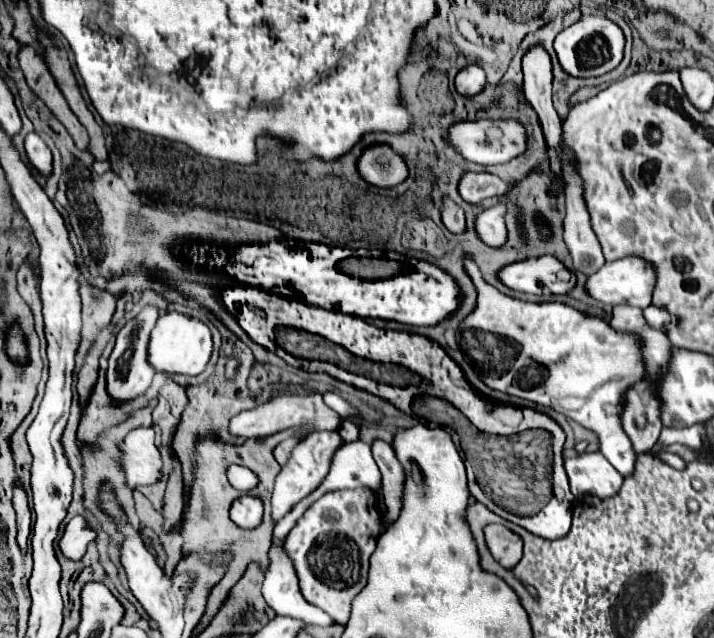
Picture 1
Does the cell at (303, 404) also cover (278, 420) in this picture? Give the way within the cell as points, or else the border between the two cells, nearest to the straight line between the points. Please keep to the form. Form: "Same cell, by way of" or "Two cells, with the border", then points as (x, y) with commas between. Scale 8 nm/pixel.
Same cell, by way of (290, 408)

